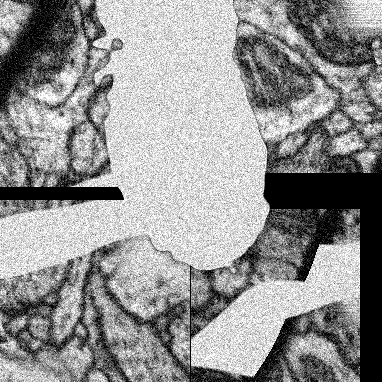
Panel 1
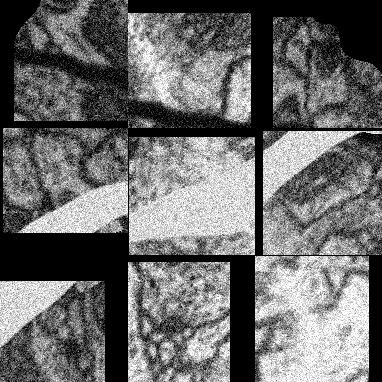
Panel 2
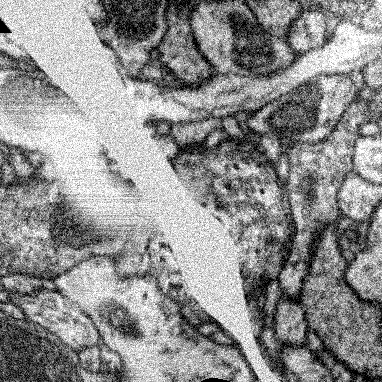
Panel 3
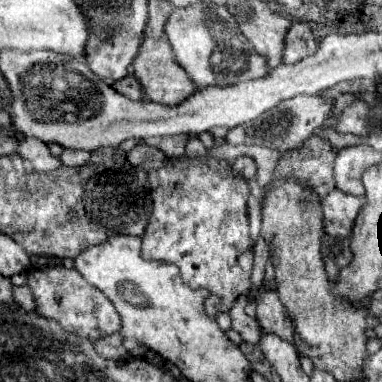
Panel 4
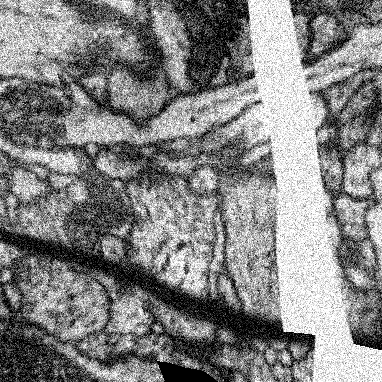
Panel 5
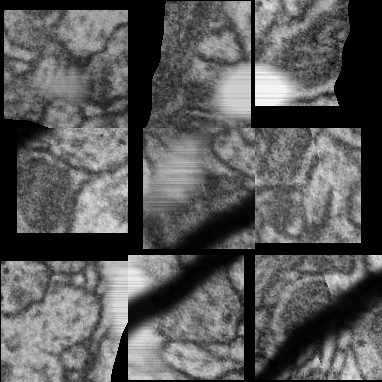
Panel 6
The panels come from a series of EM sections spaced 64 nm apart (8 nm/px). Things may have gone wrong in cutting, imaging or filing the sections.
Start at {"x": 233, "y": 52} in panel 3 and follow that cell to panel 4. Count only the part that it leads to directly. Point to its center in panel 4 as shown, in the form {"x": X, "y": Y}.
{"x": 206, "y": 40}

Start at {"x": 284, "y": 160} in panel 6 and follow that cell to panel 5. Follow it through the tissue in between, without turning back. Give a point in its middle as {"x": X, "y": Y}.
{"x": 32, "y": 123}

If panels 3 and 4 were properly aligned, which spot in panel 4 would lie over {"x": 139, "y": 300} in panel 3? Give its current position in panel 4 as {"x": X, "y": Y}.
{"x": 160, "y": 286}

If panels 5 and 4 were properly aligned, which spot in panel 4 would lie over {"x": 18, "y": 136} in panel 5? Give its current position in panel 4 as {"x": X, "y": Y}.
{"x": 46, "y": 112}

